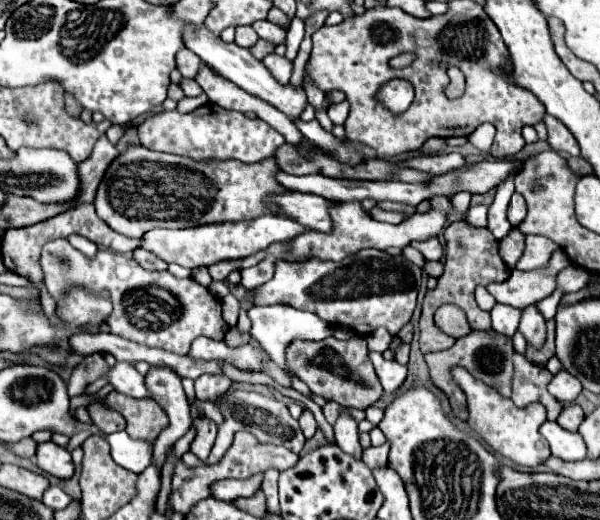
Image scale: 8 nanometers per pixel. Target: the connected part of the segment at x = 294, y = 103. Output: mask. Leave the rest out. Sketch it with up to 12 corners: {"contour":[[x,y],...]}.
{"contour":[[204,26],[184,44],[204,64],[294,120],[308,104],[302,86],[280,84],[248,48]]}

